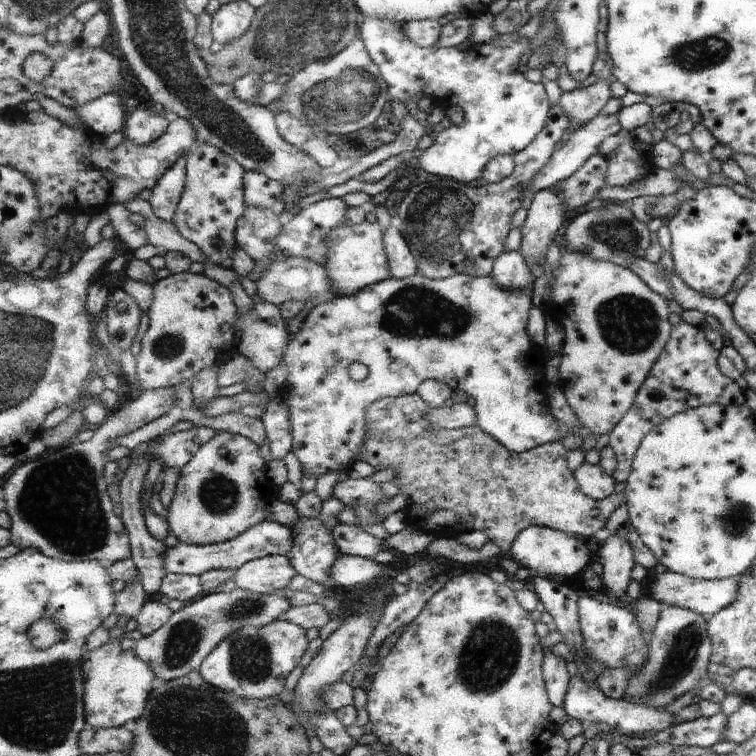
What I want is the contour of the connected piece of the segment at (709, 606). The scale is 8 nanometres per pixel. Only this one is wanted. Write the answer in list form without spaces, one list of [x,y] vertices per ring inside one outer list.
[[[667,570],[664,573],[659,573],[648,584],[648,594],[664,605],[691,610],[692,613],[705,618],[726,607],[734,600],[737,594],[737,580],[734,577],[729,577],[728,579],[706,581],[692,579],[690,576]]]

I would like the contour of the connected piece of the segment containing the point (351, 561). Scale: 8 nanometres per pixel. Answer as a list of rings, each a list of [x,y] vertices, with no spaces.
[[[340,553],[330,568],[330,577],[336,586],[367,584],[382,577],[381,566],[367,557]]]

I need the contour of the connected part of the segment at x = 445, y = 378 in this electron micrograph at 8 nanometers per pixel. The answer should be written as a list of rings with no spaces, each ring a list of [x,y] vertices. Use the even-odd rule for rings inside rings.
[[[421,272],[417,273],[415,276],[410,276],[404,279],[398,279],[395,276],[391,276],[391,278],[386,281],[380,282],[377,285],[371,285],[363,290],[360,290],[358,293],[354,295],[343,295],[332,298],[331,300],[325,301],[324,303],[319,303],[304,317],[304,319],[298,324],[298,331],[292,332],[289,327],[287,327],[287,322],[291,319],[285,320],[287,336],[284,347],[282,348],[282,355],[278,360],[275,368],[283,368],[286,372],[286,380],[284,384],[284,388],[281,391],[283,400],[289,405],[291,411],[291,420],[293,427],[293,453],[295,454],[298,461],[301,463],[301,470],[303,475],[314,476],[315,478],[319,478],[321,474],[327,474],[327,472],[337,472],[337,470],[347,470],[349,468],[349,464],[354,461],[356,454],[360,454],[361,446],[364,445],[366,441],[366,432],[368,431],[368,424],[366,419],[366,407],[368,407],[371,403],[377,402],[378,400],[383,400],[387,397],[397,397],[399,395],[408,395],[411,393],[417,393],[418,388],[422,385],[422,382],[425,382],[429,379],[437,379],[447,383],[451,388],[461,389],[466,394],[475,400],[476,411],[478,412],[477,426],[480,426],[487,434],[490,434],[493,438],[496,438],[503,446],[506,446],[510,451],[515,451],[516,453],[526,453],[534,448],[546,445],[547,443],[551,444],[557,440],[557,430],[559,430],[560,422],[558,418],[555,418],[555,415],[552,413],[550,402],[546,397],[546,387],[547,380],[545,378],[545,352],[540,347],[538,347],[531,339],[530,334],[528,332],[528,323],[530,322],[530,310],[533,309],[533,298],[531,294],[524,290],[509,290],[499,286],[498,282],[492,277],[474,277],[471,275],[466,275],[463,273],[459,273],[453,275],[452,277],[447,277],[446,279],[430,279],[427,275],[423,275]],[[353,362],[359,362],[359,364],[363,364],[367,370],[367,376],[361,381],[354,381],[350,379],[348,375],[348,366],[351,366]]]

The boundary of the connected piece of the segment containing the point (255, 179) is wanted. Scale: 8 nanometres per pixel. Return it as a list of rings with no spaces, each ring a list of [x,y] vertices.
[[[246,171],[244,178],[247,206],[271,209],[280,216],[286,208],[284,186],[261,171]]]

